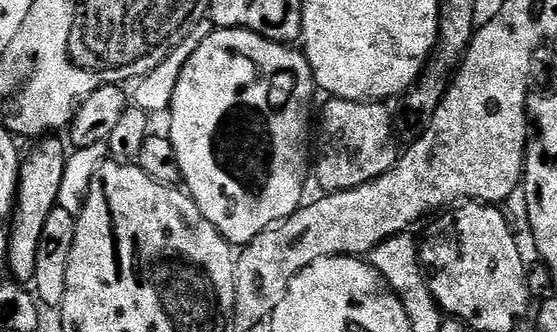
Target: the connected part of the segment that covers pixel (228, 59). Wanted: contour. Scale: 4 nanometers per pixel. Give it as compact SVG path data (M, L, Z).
M216 28L215 30L212 30L212 33L210 33L209 36L201 38L200 45L198 45L196 49L193 47L191 51L189 51L188 60L181 66L181 70L177 74L177 80L176 84L173 86L172 100L170 103L170 117L172 116L172 121L168 124L166 135L172 143L172 150L173 154L176 156L176 165L180 171L180 180L182 181L183 187L186 189L187 195L191 196L192 200L198 206L200 213L219 230L220 235L232 246L243 246L250 243L255 236L262 234L262 230L266 230L272 224L277 224L279 220L284 220L291 212L294 212L297 208L301 207L302 204L300 195L304 192L304 104L300 101L300 87L303 86L304 79L307 81L310 76L308 61L305 60L303 51L296 49L295 52L294 49L287 48L284 44L279 44L279 42L284 43L279 39L276 39L277 41L268 39L272 38L258 32L251 32L249 28Z

